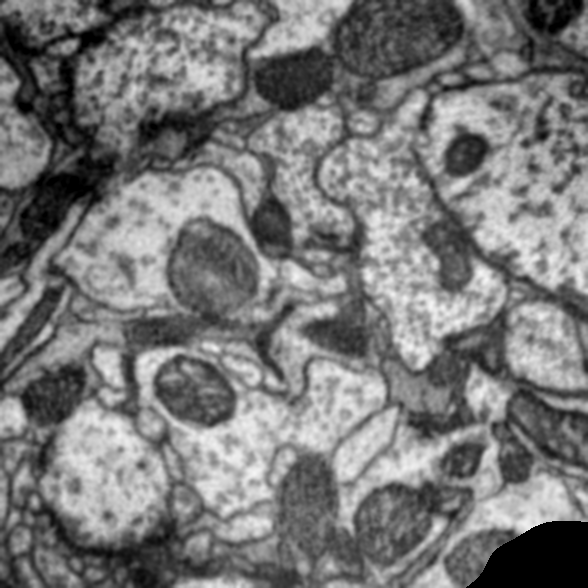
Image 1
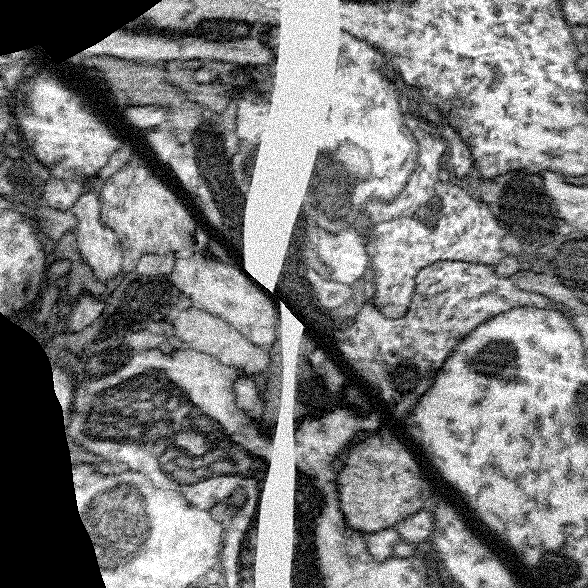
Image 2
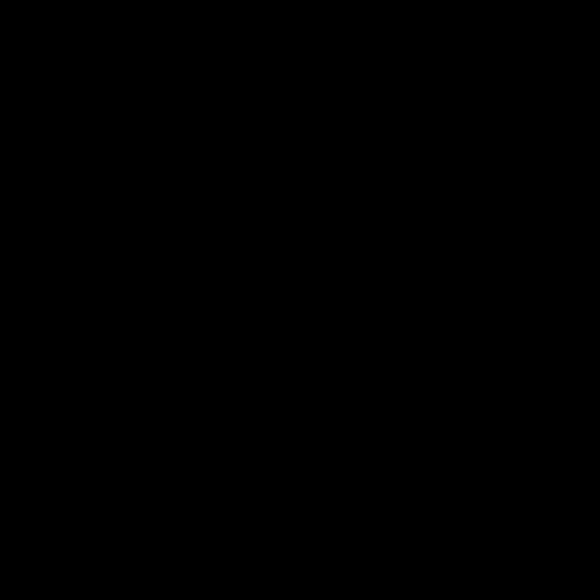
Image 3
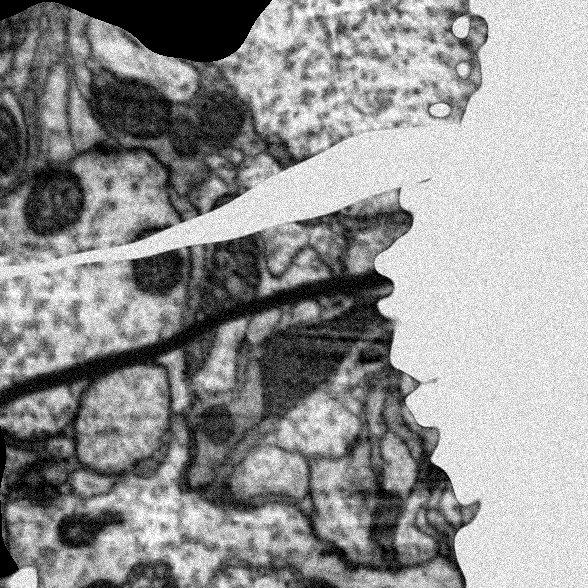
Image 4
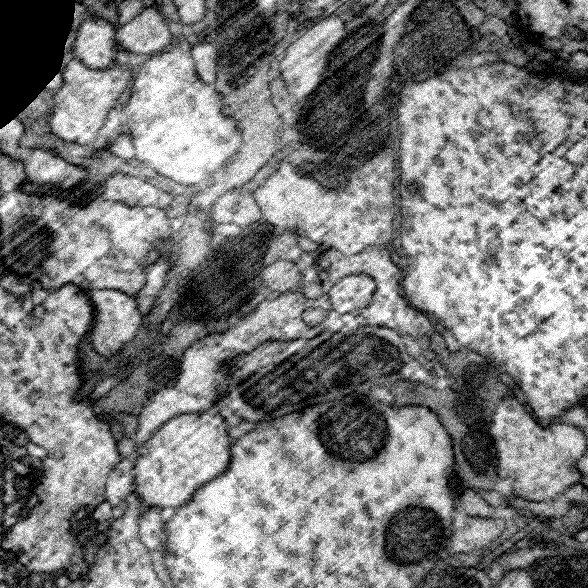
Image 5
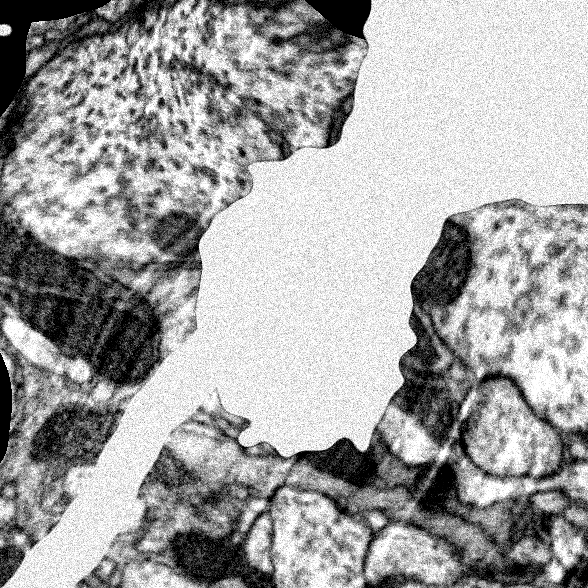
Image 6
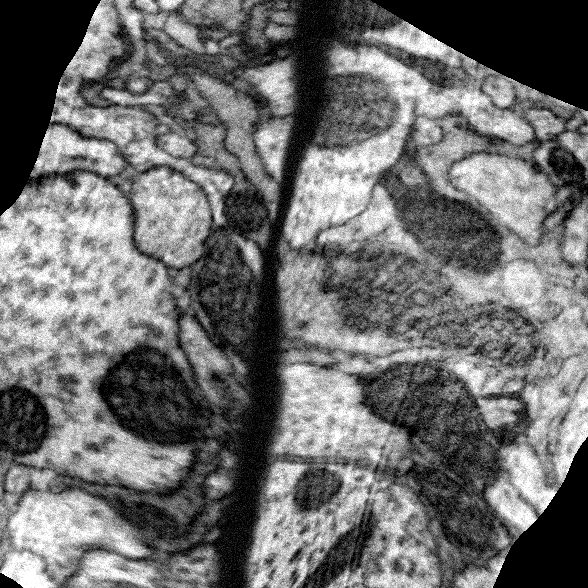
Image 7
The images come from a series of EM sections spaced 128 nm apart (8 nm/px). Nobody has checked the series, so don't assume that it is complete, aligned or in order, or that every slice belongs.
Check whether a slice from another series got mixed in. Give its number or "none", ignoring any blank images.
none

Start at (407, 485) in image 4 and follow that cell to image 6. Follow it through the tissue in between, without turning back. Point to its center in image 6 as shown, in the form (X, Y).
(257, 541)

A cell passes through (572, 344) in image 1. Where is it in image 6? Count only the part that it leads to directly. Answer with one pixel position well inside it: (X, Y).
(498, 429)

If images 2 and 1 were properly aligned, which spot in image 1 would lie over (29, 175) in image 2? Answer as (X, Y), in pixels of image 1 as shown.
(148, 566)

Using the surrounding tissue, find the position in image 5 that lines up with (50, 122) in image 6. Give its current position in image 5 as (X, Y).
(556, 101)

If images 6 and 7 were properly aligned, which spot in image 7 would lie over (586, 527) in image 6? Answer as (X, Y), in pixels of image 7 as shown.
(145, 108)

